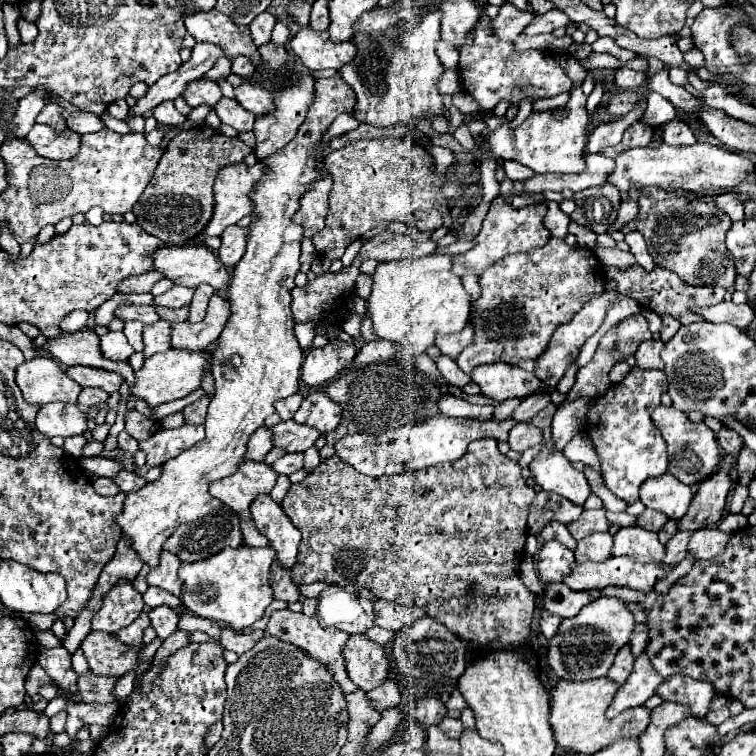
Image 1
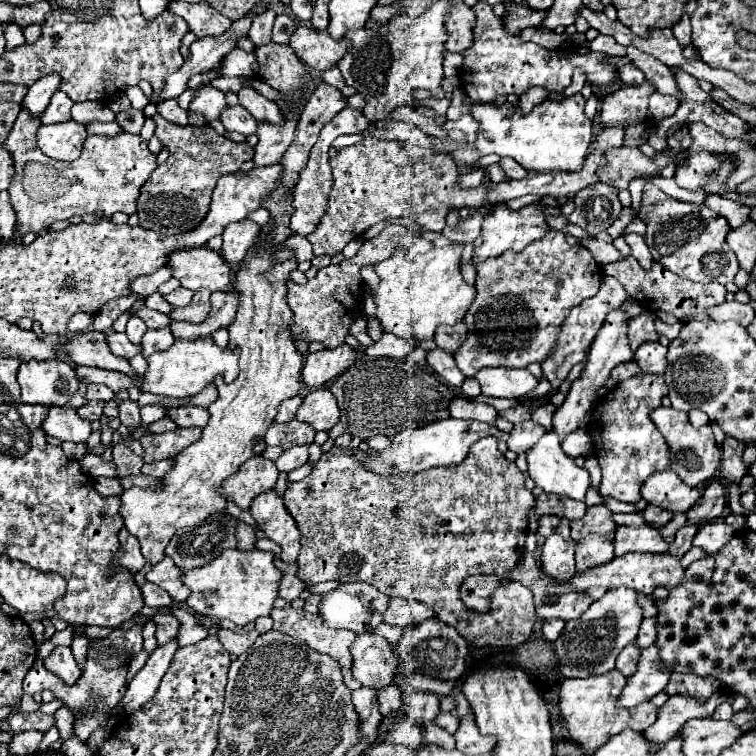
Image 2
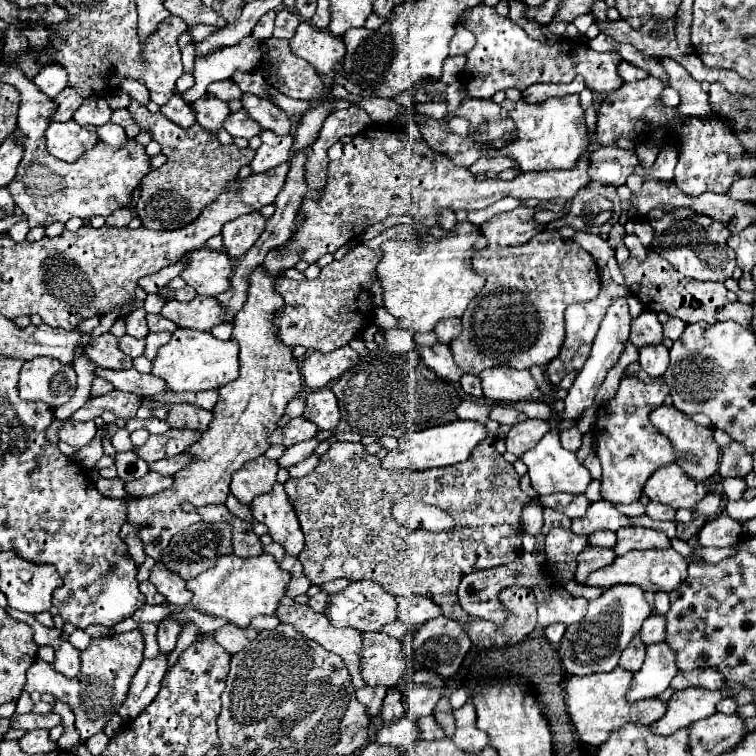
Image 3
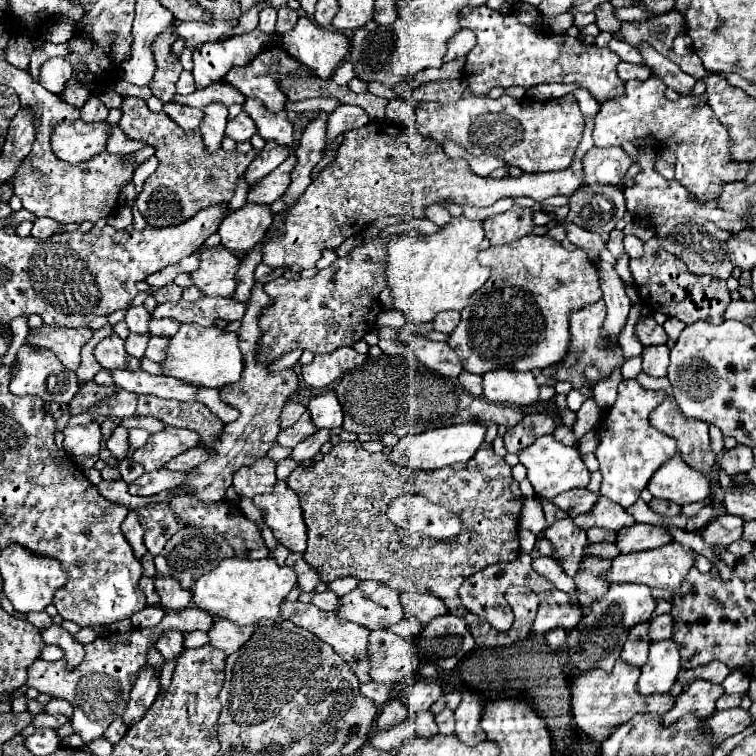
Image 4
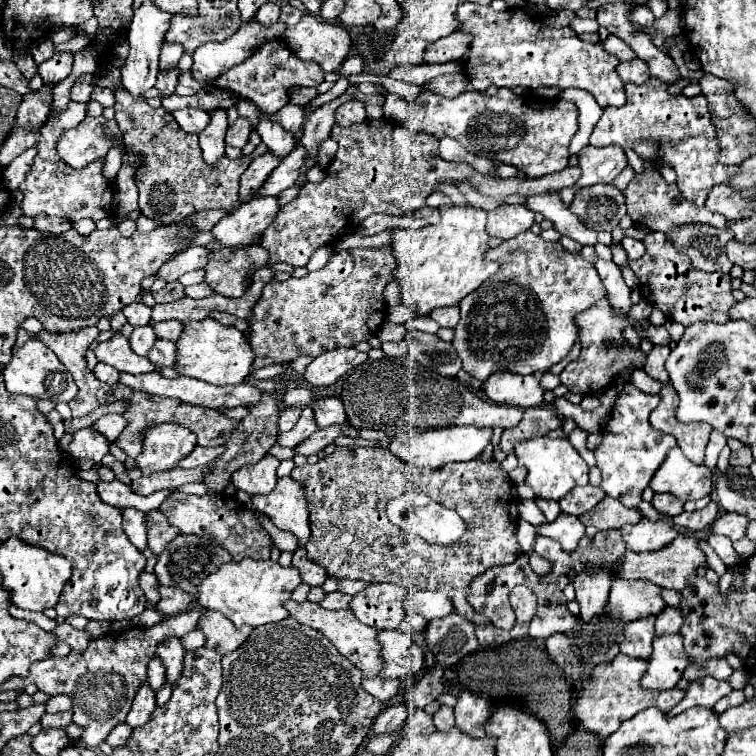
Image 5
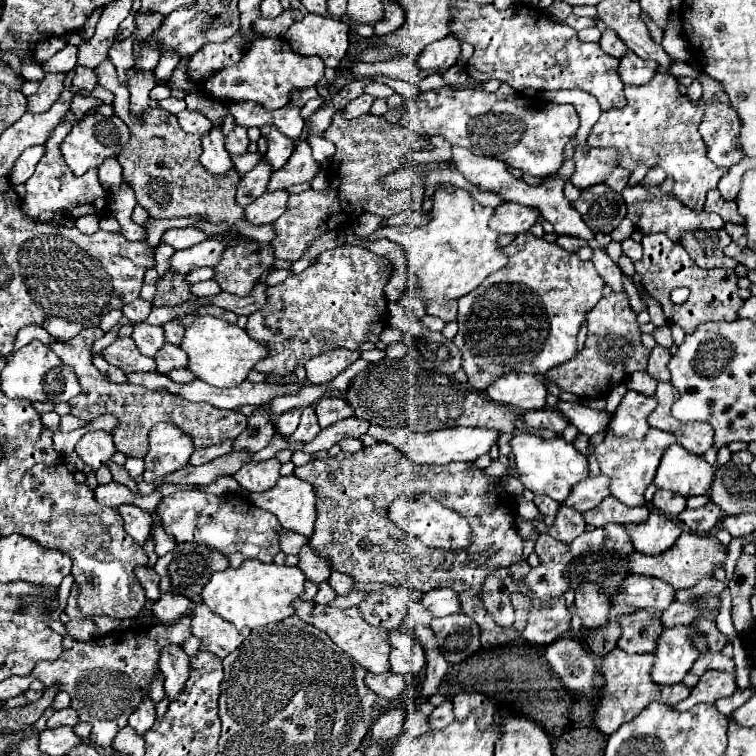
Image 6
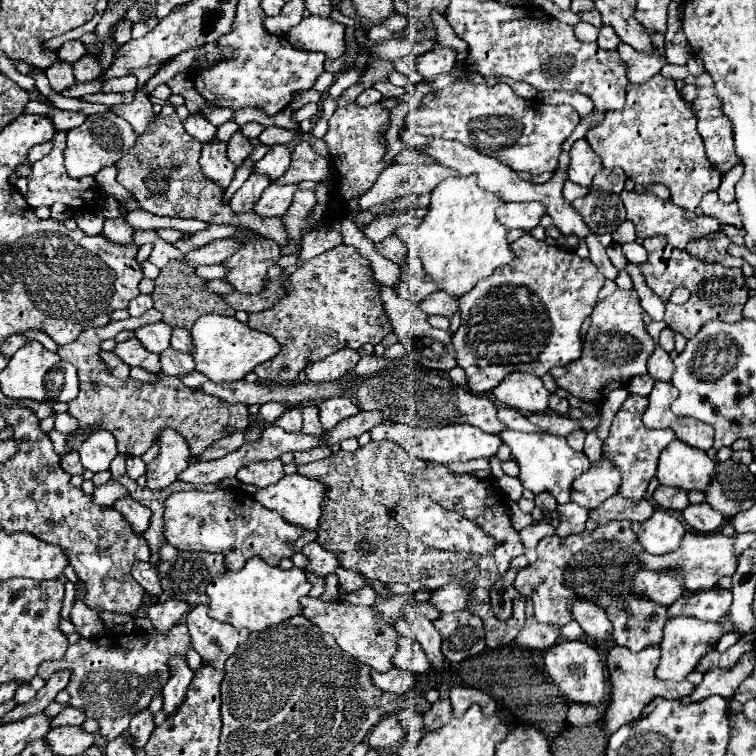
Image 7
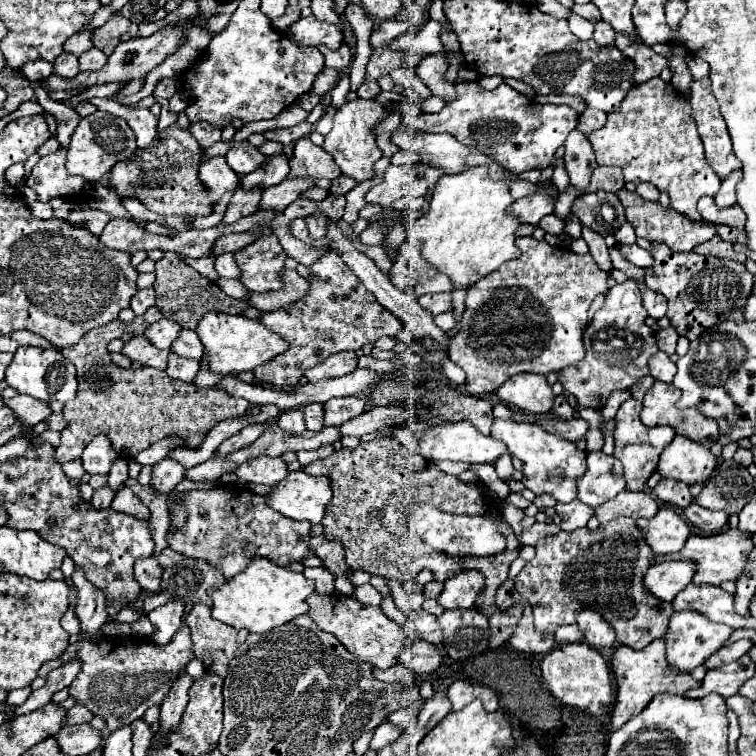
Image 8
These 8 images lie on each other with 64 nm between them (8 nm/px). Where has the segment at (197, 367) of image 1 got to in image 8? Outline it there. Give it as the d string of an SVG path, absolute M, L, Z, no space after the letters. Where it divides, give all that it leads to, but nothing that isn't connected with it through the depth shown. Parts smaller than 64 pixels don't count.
M208 312L200 324L198 324L198 336L204 344L204 350L210 358L210 370L218 374L232 374L232 372L244 372L254 370L256 366L272 360L274 356L286 352L290 344L272 332L270 328L264 328L260 320L250 320L242 314L220 314L220 312Z

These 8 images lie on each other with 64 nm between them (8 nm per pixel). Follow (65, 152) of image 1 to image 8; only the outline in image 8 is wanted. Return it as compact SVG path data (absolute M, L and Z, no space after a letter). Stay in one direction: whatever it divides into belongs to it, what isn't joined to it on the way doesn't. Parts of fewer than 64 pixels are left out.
M98 110L94 114L82 118L78 128L74 130L70 148L68 148L66 170L70 174L82 176L90 182L98 182L116 162L128 160L134 152L136 152L136 138L134 138L132 128L126 124L126 120Z

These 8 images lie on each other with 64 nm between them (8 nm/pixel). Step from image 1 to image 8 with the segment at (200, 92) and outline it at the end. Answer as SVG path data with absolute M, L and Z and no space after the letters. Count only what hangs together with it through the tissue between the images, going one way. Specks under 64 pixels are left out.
M216 156L208 162L202 162L198 178L204 184L208 196L216 202L222 198L222 194L234 192L240 186L240 178L236 176L236 172L232 172L232 168L228 168L224 156Z

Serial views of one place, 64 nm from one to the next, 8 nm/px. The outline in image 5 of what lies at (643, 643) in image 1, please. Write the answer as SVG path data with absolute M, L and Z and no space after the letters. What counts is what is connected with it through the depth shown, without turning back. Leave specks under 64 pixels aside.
M666 606L664 612L660 612L656 616L656 632L658 632L658 636L678 632L682 628L684 620L686 620L686 614L682 612L680 606Z

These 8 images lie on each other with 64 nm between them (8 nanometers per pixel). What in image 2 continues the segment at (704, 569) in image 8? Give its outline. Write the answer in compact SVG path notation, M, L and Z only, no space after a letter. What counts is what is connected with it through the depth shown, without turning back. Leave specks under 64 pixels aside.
M628 552L624 556L616 556L612 562L602 564L598 568L590 568L584 574L576 574L570 584L576 590L588 590L594 586L604 586L604 588L618 588L618 586L628 586L628 588L636 588L636 592L642 594L652 594L654 588L664 586L666 590L676 588L682 580L684 580L684 568L680 564L680 558L664 552L664 554L640 554L640 552Z

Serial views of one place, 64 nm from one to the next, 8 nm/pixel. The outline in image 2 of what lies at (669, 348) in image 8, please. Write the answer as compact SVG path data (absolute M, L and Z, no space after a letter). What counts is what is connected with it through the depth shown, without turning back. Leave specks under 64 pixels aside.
M642 312L640 316L630 318L630 322L628 322L628 338L630 338L630 348L632 350L636 350L644 342L656 342L658 332L656 332L652 316Z

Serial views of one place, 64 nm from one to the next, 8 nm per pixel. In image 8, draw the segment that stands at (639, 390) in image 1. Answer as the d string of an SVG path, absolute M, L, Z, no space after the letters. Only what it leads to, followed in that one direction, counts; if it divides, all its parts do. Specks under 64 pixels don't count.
M630 398L626 400L618 414L616 414L616 432L614 432L614 440L616 440L616 450L614 456L622 462L624 466L624 476L626 476L626 490L642 490L646 480L650 478L650 474L656 470L658 458L664 452L664 448L672 442L672 438L676 436L674 428L668 426L654 426L648 428L640 422L640 410L642 410L642 402Z

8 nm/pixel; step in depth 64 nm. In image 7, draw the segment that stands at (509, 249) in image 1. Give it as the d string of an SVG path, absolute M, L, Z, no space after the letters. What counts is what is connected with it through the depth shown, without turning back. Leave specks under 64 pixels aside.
M518 202L506 204L500 208L500 224L508 224L508 228L524 228L532 230L540 224L540 218L546 214L546 206L542 202Z

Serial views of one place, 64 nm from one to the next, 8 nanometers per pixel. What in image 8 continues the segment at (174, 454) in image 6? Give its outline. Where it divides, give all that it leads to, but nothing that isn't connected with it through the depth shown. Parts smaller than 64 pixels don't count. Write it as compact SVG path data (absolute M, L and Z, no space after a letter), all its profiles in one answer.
M166 456L162 462L154 464L150 486L158 494L168 494L178 482L184 480L184 472L186 472L186 468L182 464L178 464L176 460Z

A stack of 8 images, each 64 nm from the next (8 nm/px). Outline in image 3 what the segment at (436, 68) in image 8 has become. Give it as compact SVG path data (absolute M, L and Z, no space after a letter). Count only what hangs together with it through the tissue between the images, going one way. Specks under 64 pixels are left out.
M460 24L456 28L456 34L452 36L450 40L450 56L460 56L460 54L466 54L474 48L474 36L472 32L464 30Z

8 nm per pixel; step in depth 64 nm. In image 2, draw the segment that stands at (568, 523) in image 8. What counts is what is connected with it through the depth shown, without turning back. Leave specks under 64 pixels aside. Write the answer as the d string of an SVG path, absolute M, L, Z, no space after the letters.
M558 532L548 536L540 558L544 574L552 576L554 580L568 582L576 574L576 568L574 568L576 546L578 546L576 540L564 540Z

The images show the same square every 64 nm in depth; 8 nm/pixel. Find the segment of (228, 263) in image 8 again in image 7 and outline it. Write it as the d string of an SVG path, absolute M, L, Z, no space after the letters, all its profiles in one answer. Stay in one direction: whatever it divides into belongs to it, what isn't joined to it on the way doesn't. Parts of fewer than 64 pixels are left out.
M220 262L220 264L212 264L212 266L198 266L196 272L198 272L198 276L202 276L206 280L214 280L214 278L222 278L228 272L228 268L224 268L224 262Z

